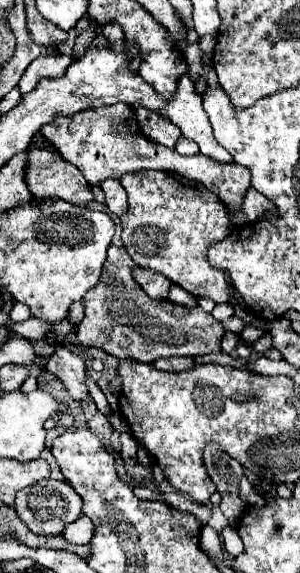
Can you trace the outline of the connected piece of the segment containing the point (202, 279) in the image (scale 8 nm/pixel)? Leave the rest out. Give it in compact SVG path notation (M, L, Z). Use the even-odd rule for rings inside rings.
M160 170L126 174L120 182L128 192L128 212L120 216L122 242L132 260L142 268L166 276L194 296L208 296L216 304L230 302L224 272L206 262L210 242L226 238L230 232L230 220L220 198L180 174Z

